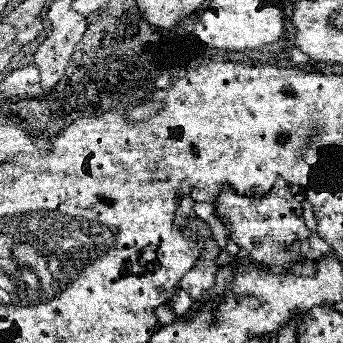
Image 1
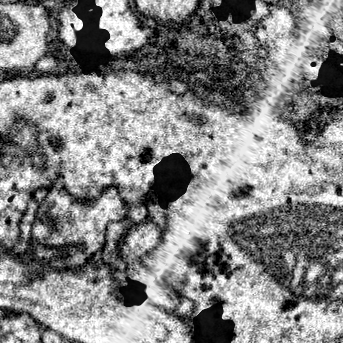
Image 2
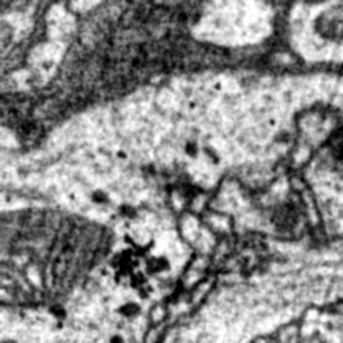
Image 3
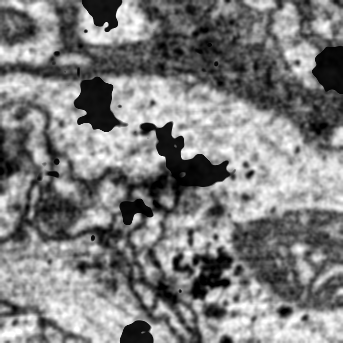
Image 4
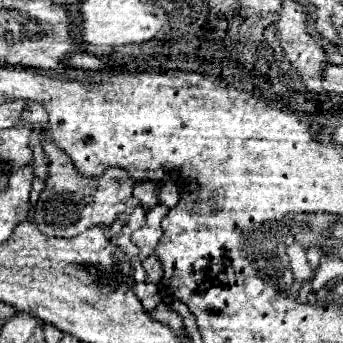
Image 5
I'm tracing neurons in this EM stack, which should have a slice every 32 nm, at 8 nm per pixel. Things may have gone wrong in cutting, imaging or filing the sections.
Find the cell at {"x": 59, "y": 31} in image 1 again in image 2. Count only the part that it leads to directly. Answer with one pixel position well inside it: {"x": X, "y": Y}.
{"x": 275, "y": 33}

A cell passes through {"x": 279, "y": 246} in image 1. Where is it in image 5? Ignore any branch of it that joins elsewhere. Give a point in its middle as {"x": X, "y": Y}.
{"x": 69, "y": 206}

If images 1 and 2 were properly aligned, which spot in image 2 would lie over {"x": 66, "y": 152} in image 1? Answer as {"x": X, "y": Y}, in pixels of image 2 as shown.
{"x": 279, "y": 145}

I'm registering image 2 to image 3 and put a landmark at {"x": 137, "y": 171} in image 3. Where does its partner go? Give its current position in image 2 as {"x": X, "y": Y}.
{"x": 205, "y": 179}

